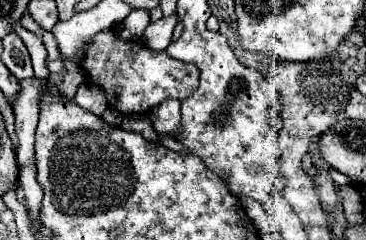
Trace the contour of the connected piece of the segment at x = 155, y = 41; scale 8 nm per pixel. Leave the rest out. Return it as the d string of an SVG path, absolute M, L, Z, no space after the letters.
M171 16L171 18L161 18L157 20L155 24L149 24L143 32L143 42L147 48L155 50L155 52L161 52L167 48L167 44L171 42L171 34L173 34L173 28L177 24L177 16Z

